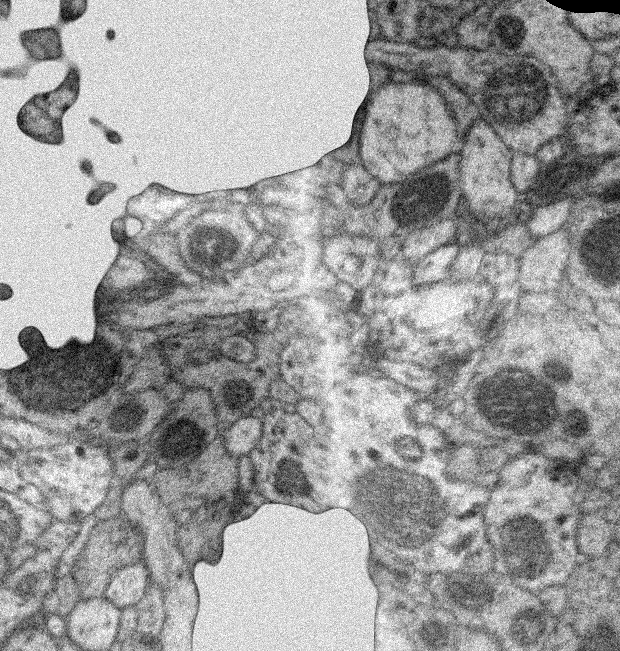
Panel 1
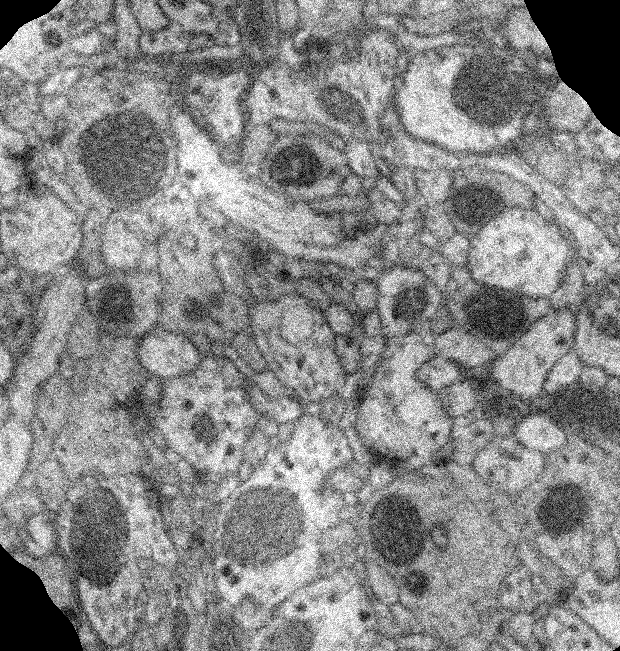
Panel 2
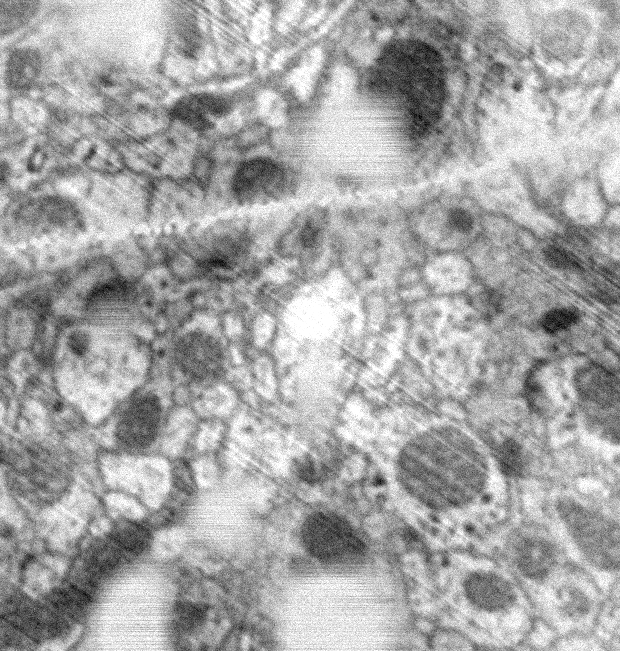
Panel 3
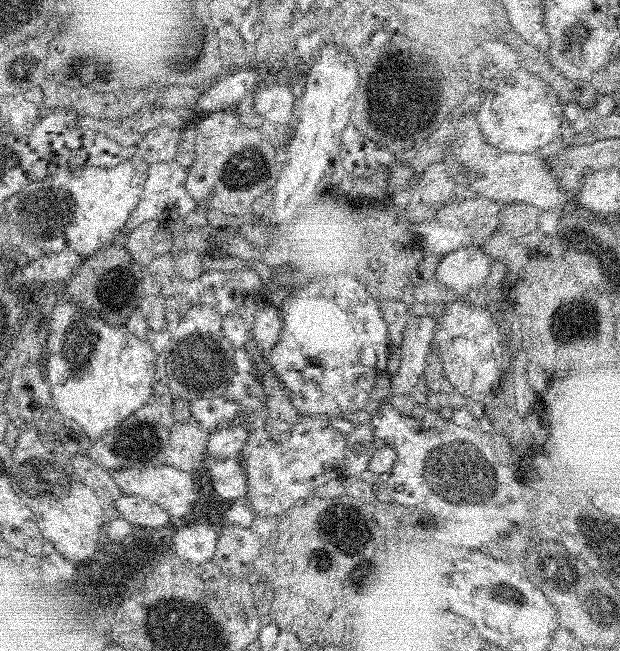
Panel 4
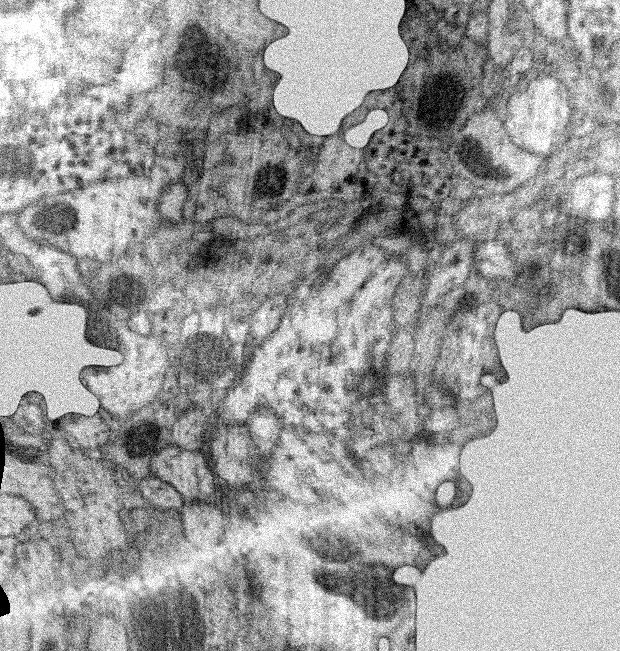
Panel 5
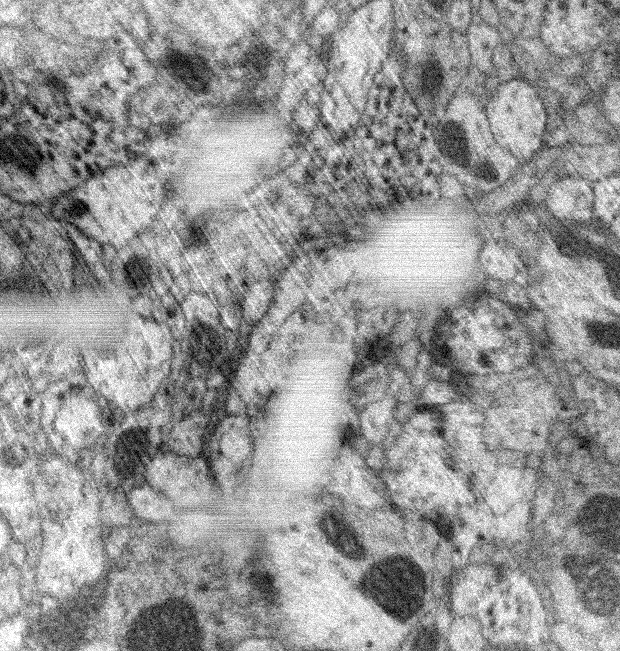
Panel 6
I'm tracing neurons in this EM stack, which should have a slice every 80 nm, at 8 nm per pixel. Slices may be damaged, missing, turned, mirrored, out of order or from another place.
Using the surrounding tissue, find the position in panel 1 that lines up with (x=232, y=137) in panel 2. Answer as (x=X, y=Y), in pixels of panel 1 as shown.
(x=130, y=274)

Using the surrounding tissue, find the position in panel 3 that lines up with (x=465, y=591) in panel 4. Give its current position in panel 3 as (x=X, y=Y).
(x=457, y=601)

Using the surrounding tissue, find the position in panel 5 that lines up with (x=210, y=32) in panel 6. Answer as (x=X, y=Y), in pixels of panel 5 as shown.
(x=230, y=32)

